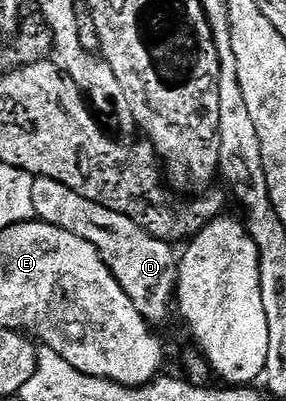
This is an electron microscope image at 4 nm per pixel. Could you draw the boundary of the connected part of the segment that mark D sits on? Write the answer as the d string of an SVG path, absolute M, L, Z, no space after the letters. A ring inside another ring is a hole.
M36 178L29 190L31 211L38 222L60 227L89 241L147 322L158 325L166 321L177 299L177 251L175 255L176 248L172 244L153 237L129 221L129 217L89 201L81 197L81 193L73 193L73 189L61 185L61 181Z

